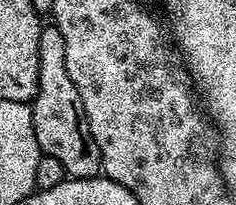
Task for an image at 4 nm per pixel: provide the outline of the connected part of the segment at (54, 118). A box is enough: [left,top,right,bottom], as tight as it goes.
[30,23,101,178]

